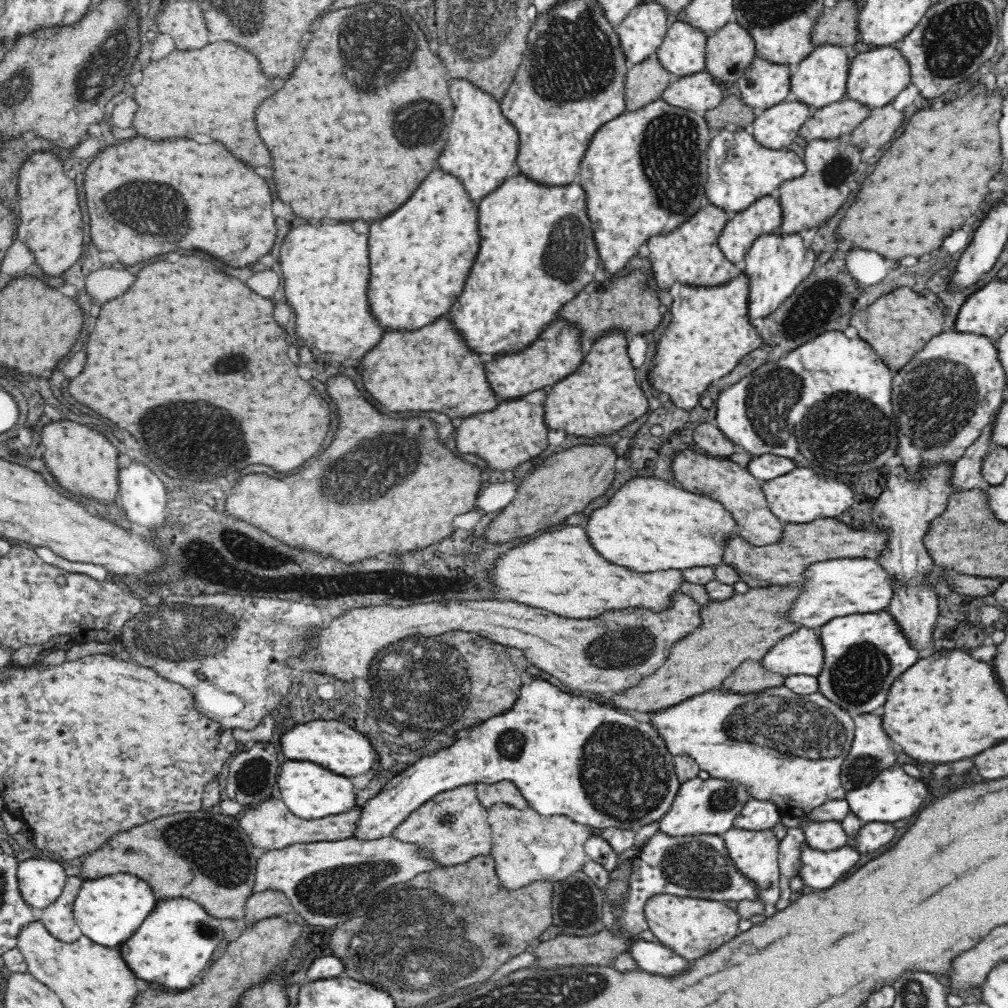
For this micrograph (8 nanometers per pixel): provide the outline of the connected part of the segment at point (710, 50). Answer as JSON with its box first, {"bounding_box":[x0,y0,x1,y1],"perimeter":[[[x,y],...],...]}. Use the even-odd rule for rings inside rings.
{"bounding_box":[706,20,757,84],"perimeter":[[[738,20],[728,21],[724,26],[709,33],[706,46],[707,70],[725,84],[737,81],[744,69],[757,56],[756,42],[750,30]]]}

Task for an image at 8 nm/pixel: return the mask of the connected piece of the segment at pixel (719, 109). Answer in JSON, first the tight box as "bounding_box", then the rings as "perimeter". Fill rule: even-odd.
{"bounding_box":[703,96,756,133],"perimeter":[[[726,96],[722,102],[705,110],[703,113],[707,117],[709,126],[712,128],[713,133],[728,124],[738,124],[744,126],[751,126],[752,121],[756,117],[756,110],[754,107],[742,101],[738,96]]]}

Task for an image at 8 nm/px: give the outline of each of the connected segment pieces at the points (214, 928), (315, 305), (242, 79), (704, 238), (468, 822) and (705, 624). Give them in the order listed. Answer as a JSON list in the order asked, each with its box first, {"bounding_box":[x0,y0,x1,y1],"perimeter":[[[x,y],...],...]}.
[{"bounding_box":[120,898,224,988],"perimeter":[[[186,898],[160,900],[134,934],[120,944],[120,954],[126,966],[146,982],[156,982],[168,988],[188,988],[200,972],[212,962],[224,930],[218,918],[210,916],[200,904]]]},{"bounding_box":[280,222,386,363],"perimeter":[[[338,222],[338,224],[322,224],[322,226],[310,226],[310,224],[304,224],[292,232],[288,232],[288,236],[282,240],[282,246],[280,246],[280,266],[282,266],[282,272],[284,272],[284,280],[286,280],[286,296],[290,300],[290,304],[294,306],[296,314],[298,314],[298,332],[304,336],[306,342],[310,342],[316,350],[324,352],[324,356],[332,356],[336,360],[350,360],[350,362],[360,363],[360,360],[356,362],[356,358],[364,356],[366,352],[370,352],[382,338],[382,334],[386,332],[386,328],[374,318],[374,312],[370,310],[370,302],[368,302],[368,284],[370,284],[370,260],[368,260],[368,236],[366,234],[360,234],[356,232],[350,224],[344,224],[344,222]]]},{"bounding_box":[134,42,276,166],"perimeter":[[[220,42],[220,44],[206,44],[198,50],[174,50],[170,56],[158,62],[150,62],[144,68],[142,82],[136,86],[136,100],[138,100],[138,112],[134,118],[134,126],[142,136],[160,140],[168,136],[194,136],[194,134],[208,134],[214,140],[220,140],[236,156],[248,160],[252,166],[270,166],[272,156],[266,148],[264,140],[260,138],[256,130],[256,108],[262,100],[272,96],[276,92],[272,78],[268,78],[262,72],[260,60],[248,52],[246,48],[232,44],[232,42]]]},{"bounding_box":[647,204,741,289],"perimeter":[[[702,204],[696,212],[685,217],[678,228],[669,229],[666,234],[656,234],[647,239],[649,246],[653,274],[664,289],[669,289],[674,282],[688,284],[722,284],[732,276],[740,272],[741,265],[728,260],[718,244],[718,234],[732,212],[726,208],[720,208],[718,204]]]},{"bounding_box":[392,783,489,867],"perimeter":[[[471,783],[440,792],[420,804],[392,832],[392,838],[413,846],[413,854],[436,867],[464,864],[478,855],[489,854],[488,821],[485,807],[476,799]]]},{"bounding_box":[608,586,796,714],"perimeter":[[[786,586],[749,587],[746,592],[725,597],[724,600],[709,600],[700,604],[700,624],[684,636],[678,638],[666,650],[668,658],[662,662],[656,672],[646,674],[636,686],[614,692],[608,702],[616,710],[632,710],[632,712],[652,712],[652,714],[667,710],[692,698],[696,692],[708,692],[709,689],[722,685],[724,679],[732,674],[732,670],[742,664],[746,658],[761,660],[764,654],[796,625],[784,624],[784,620],[776,620],[772,612],[776,608],[784,608],[788,600],[796,596],[796,590]]]}]

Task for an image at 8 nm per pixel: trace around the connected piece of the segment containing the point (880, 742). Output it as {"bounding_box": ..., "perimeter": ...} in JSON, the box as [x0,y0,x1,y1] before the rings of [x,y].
{"bounding_box":[841,713,894,791],"perimeter":[[[870,713],[855,715],[855,737],[848,754],[842,762],[841,780],[843,788],[854,791],[868,786],[880,768],[894,764],[894,752],[880,728],[880,718]]]}

